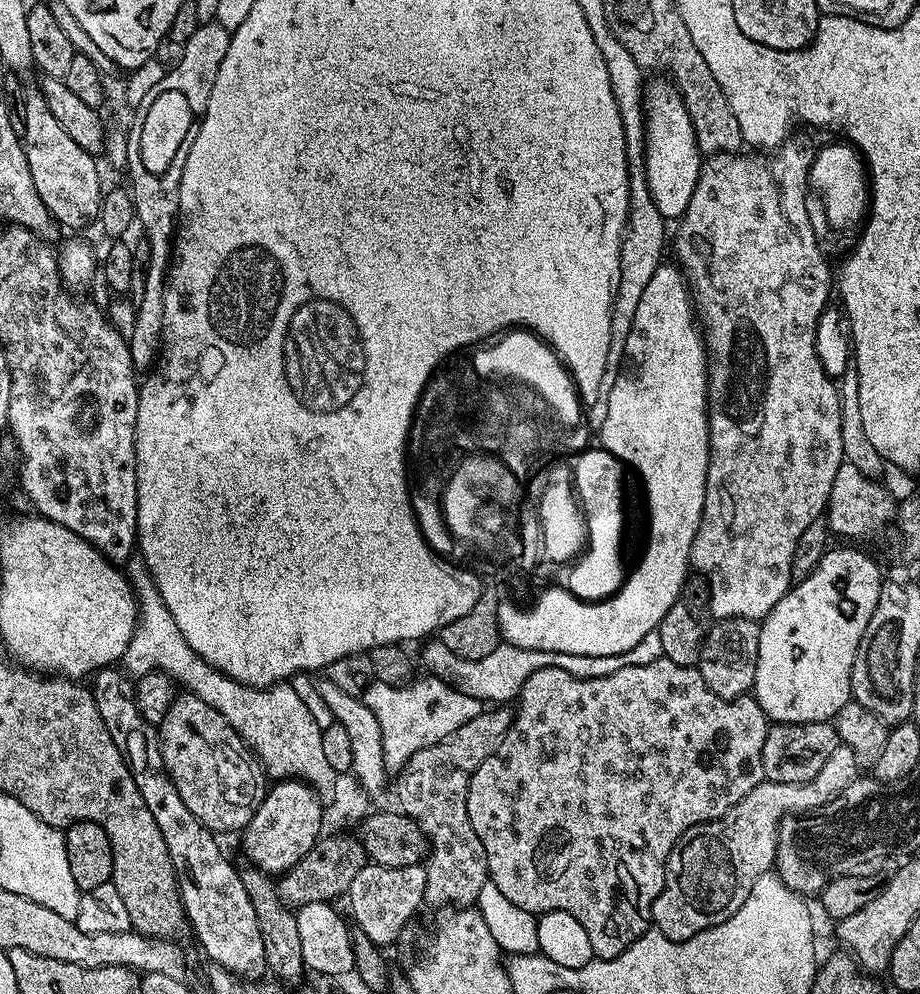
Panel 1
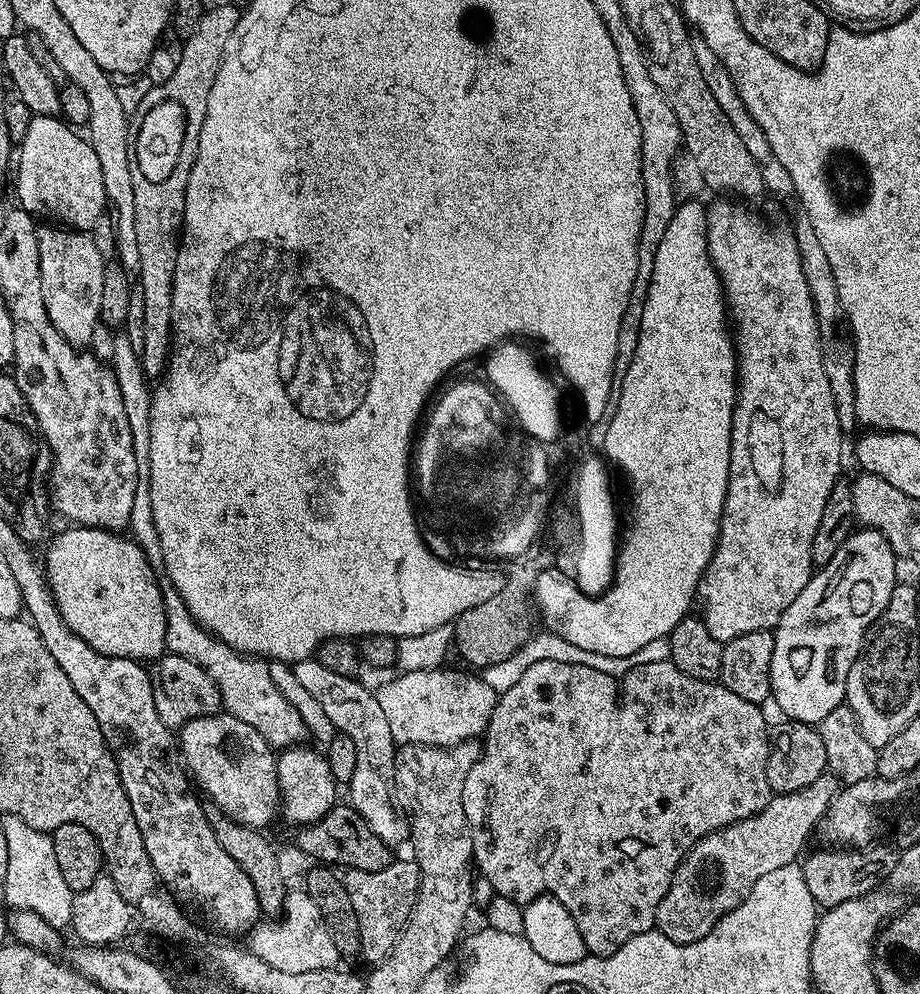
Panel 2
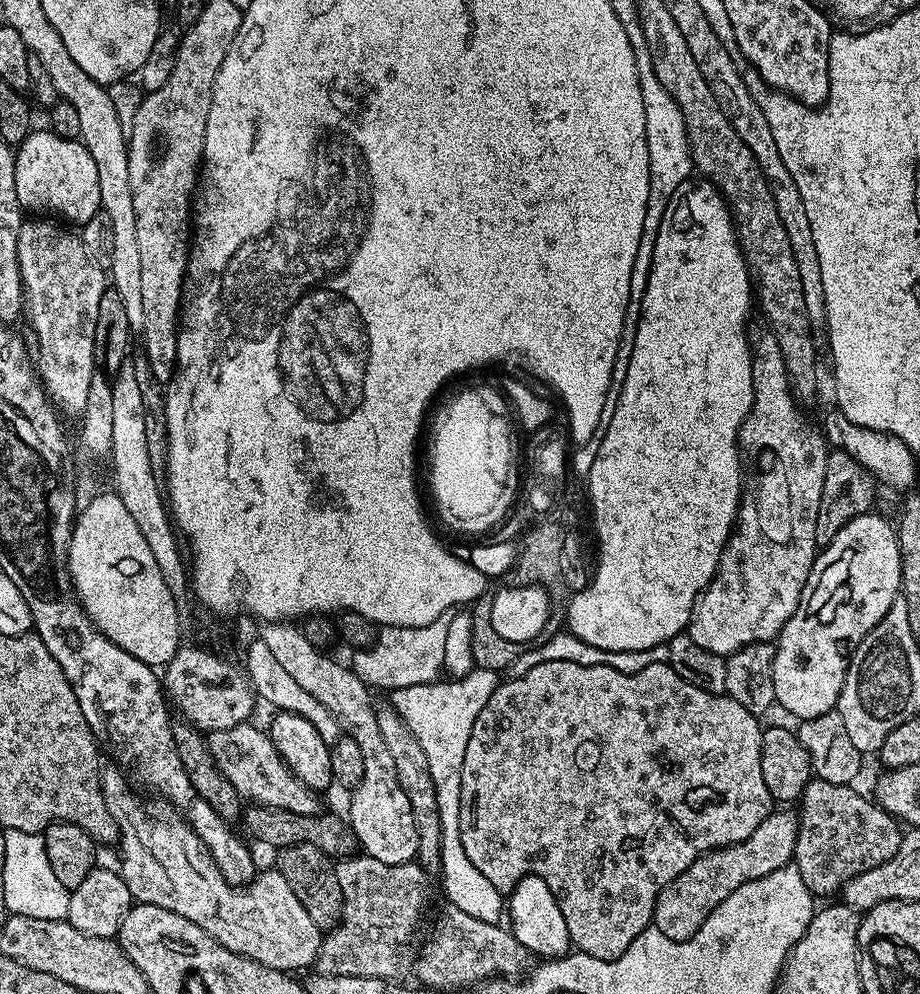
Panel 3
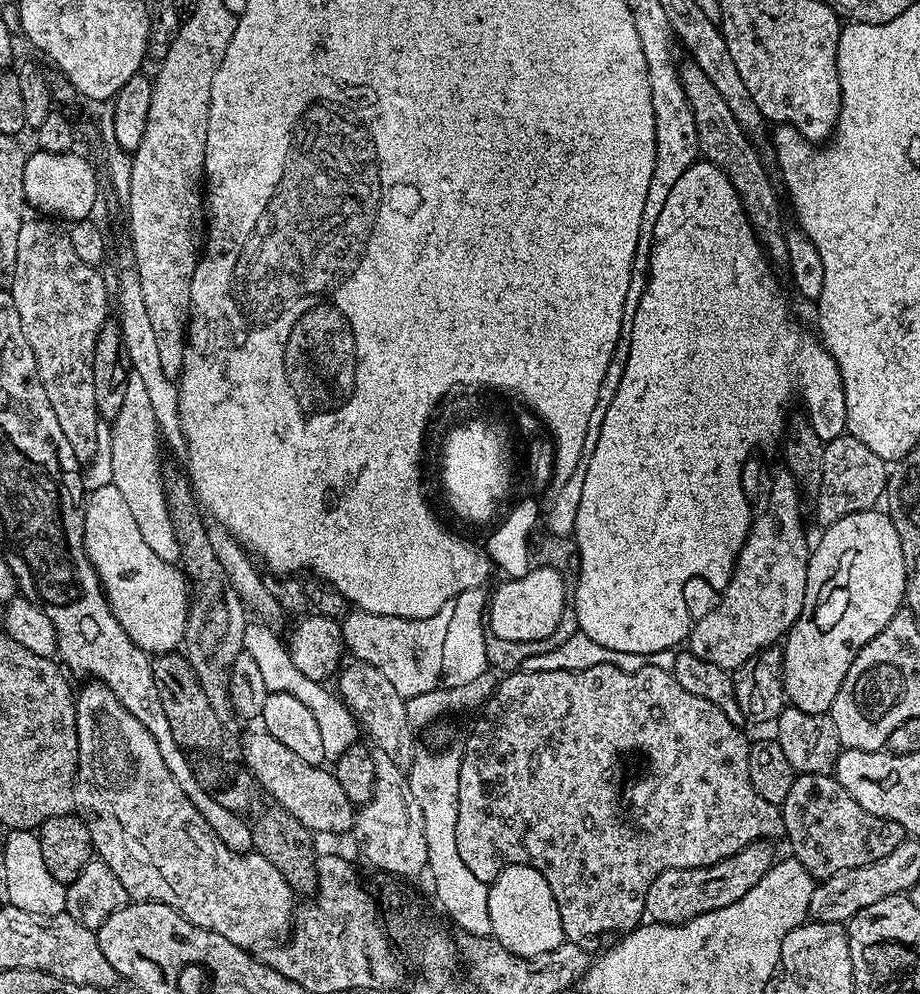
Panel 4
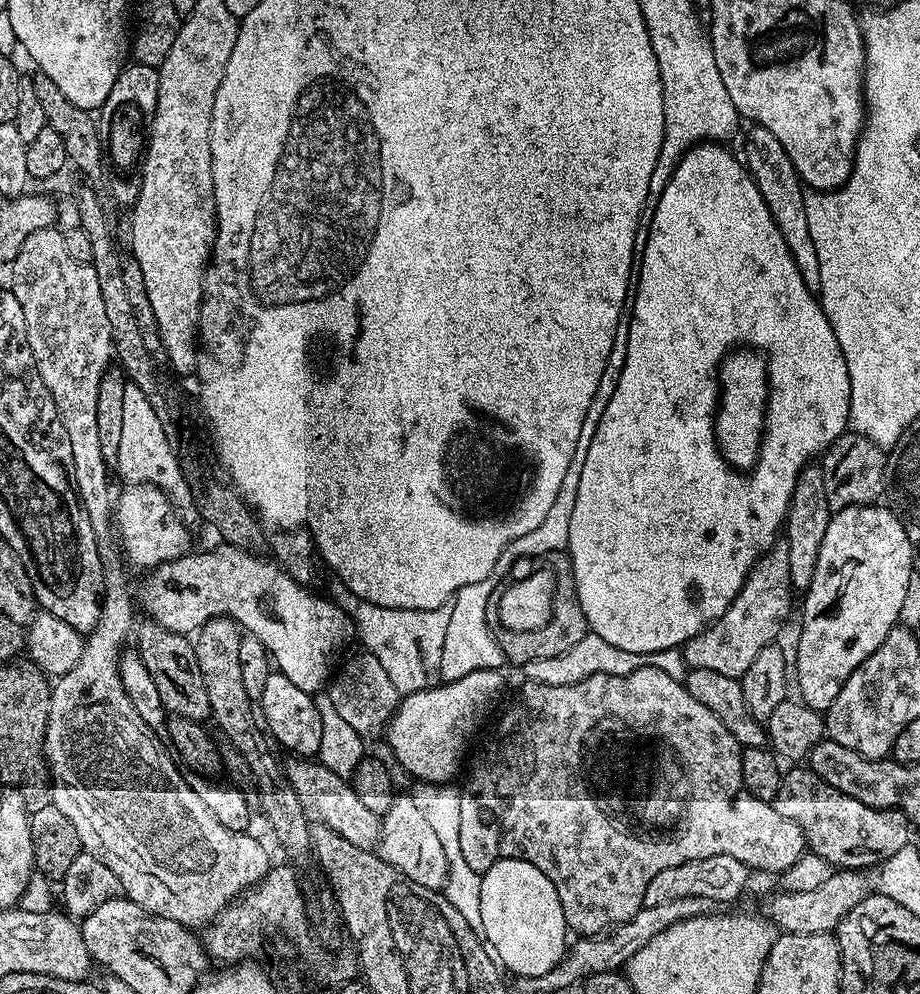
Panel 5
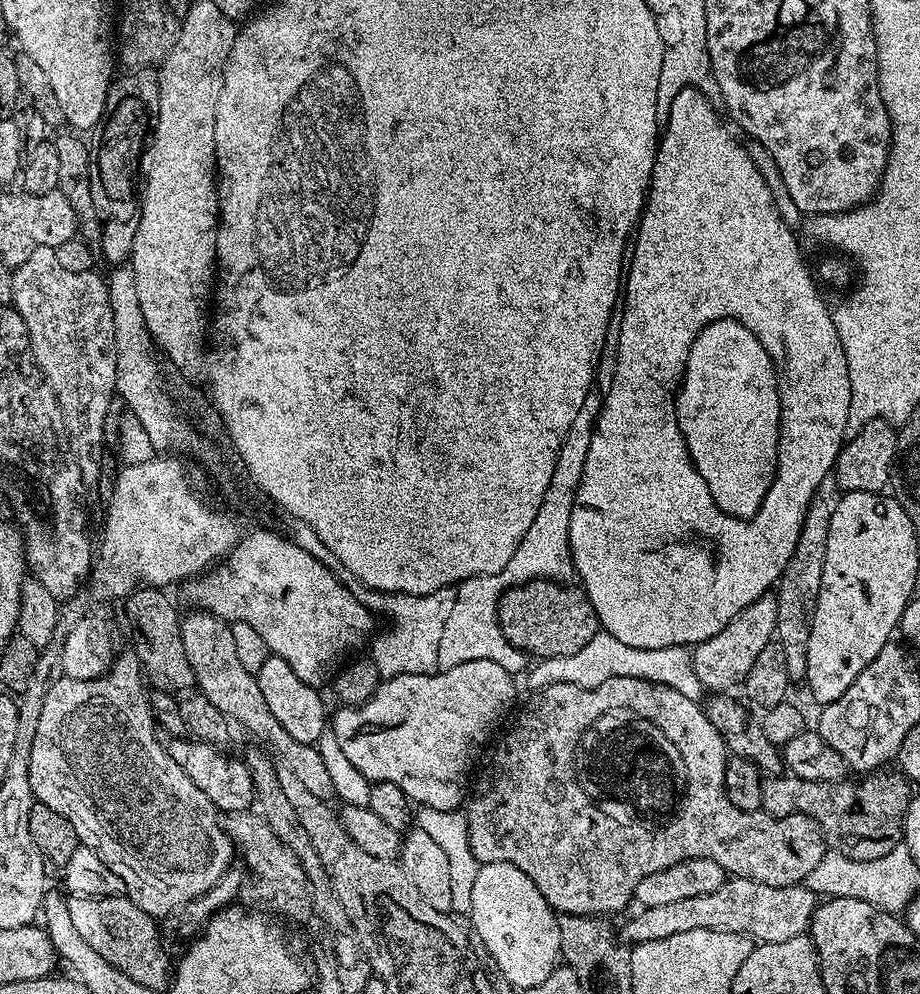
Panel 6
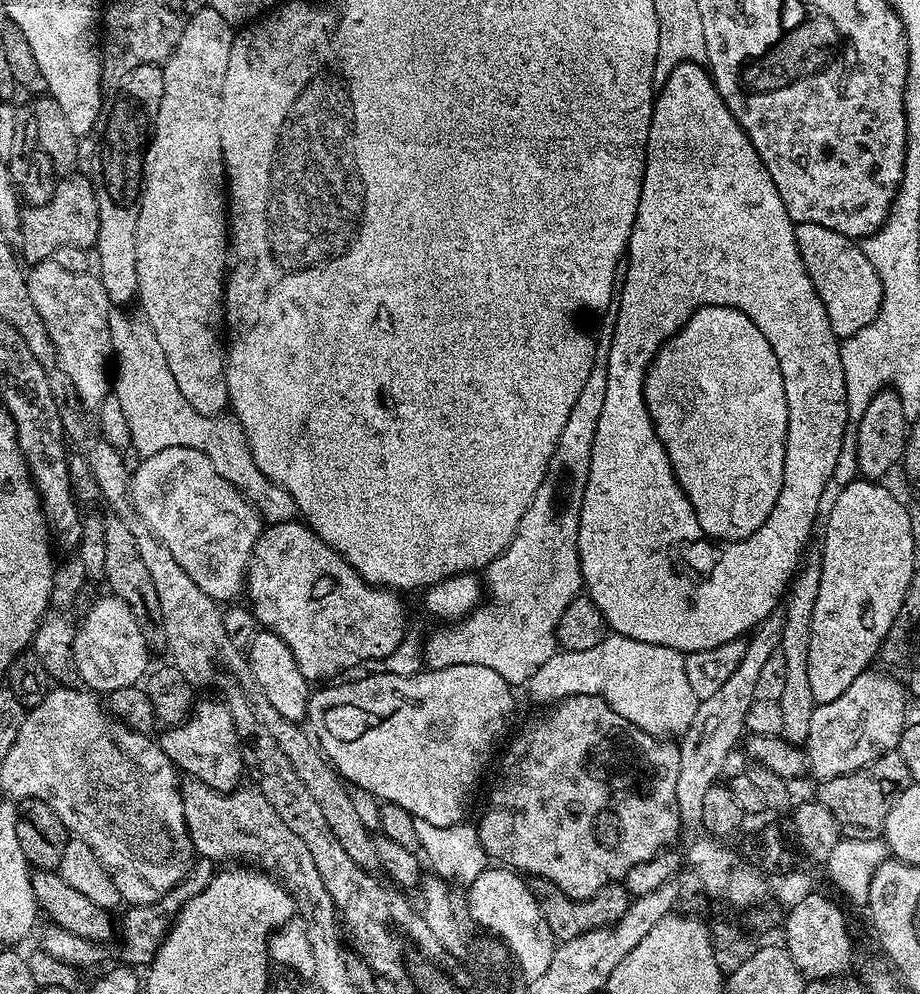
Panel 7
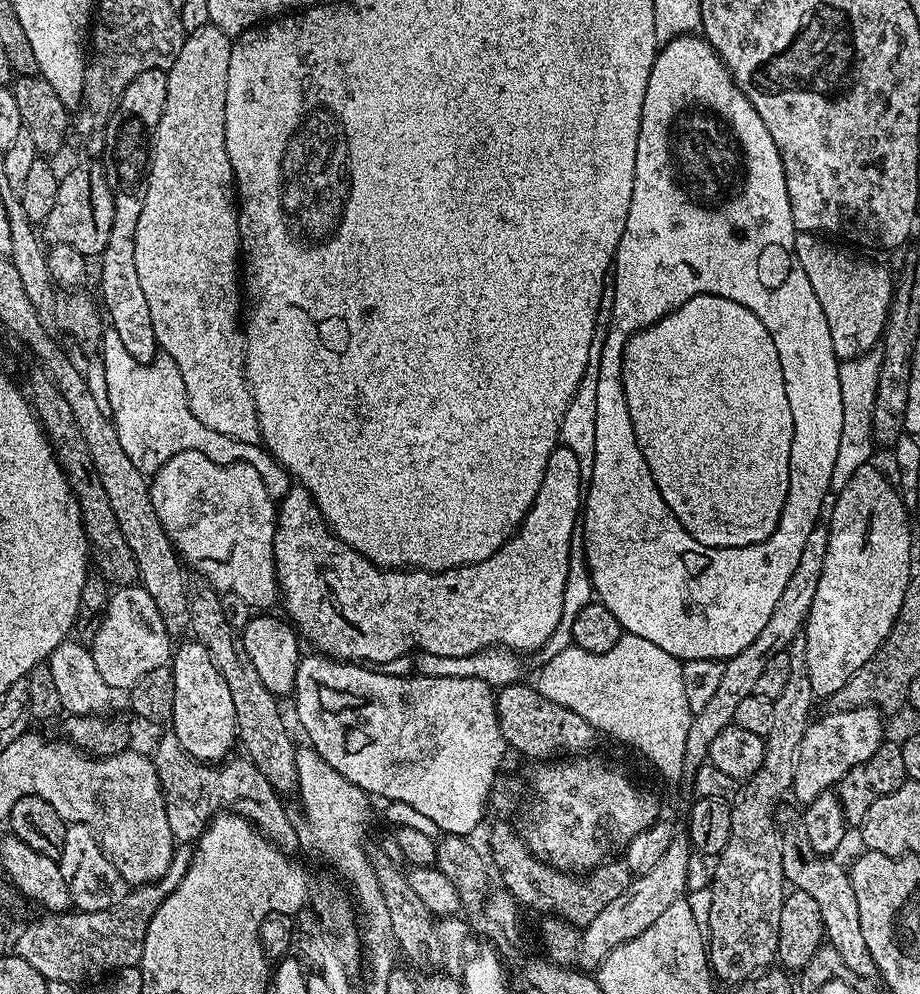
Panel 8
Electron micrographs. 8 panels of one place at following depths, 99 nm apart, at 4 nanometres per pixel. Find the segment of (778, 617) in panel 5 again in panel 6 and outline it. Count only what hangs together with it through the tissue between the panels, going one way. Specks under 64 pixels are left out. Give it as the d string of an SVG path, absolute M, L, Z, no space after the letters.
M775 595L759 596L746 610L742 610L714 638L706 638L691 649L694 674L698 674L698 682L712 694L724 694L732 687L743 685L746 674L750 674L750 666L754 666L758 654L772 641L776 634L778 622L778 606Z

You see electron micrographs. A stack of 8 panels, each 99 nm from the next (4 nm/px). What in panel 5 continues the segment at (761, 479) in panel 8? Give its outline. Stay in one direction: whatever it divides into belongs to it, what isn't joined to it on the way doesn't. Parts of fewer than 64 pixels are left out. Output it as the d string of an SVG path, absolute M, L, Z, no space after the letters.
M733 350L720 363L716 406L716 444L724 461L737 470L748 470L760 459L768 415L768 366L755 350Z

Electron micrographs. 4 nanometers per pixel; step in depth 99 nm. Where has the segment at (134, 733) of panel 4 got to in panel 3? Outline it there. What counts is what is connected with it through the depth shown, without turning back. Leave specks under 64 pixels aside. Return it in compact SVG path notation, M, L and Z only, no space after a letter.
M105 767L101 771L100 785L106 798L106 806L118 829L118 871L135 903L162 906L162 910L182 914L182 918L190 918L194 926L202 926L202 930L206 930L210 938L222 942L226 950L234 950L234 954L242 954L279 972L292 974L297 971L295 968L304 968L307 964L308 967L315 965L316 956L320 953L322 929L316 925L314 918L310 918L310 914L306 914L306 906L298 902L294 890L290 890L290 882L286 882L280 872L257 871L256 877L243 886L226 882L198 834L194 834L188 821L177 809L176 812L172 809L175 807L171 803L156 798L153 804L143 804L132 793L127 778L116 768Z

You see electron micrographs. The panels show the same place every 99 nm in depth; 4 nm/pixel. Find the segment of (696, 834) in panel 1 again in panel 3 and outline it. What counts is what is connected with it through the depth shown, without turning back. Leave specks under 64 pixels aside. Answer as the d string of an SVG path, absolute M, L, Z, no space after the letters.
M774 810L765 818L762 826L758 826L758 830L750 834L750 838L702 854L658 894L652 924L662 934L666 934L666 938L689 940L702 926L702 922L710 918L712 911L722 902L726 902L726 898L730 898L734 890L738 890L738 886L754 878L766 878L766 874L774 874L774 870L779 868L789 867L799 825L795 811Z

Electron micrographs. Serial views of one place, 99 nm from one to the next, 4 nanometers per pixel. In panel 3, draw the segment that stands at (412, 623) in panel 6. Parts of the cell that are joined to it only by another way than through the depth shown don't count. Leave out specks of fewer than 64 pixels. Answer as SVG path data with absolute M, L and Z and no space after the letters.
M455 609L446 610L434 622L420 627L386 627L379 629L375 642L353 653L350 666L370 688L384 688L386 692L403 686L430 684L439 679L443 671L446 637L456 617Z

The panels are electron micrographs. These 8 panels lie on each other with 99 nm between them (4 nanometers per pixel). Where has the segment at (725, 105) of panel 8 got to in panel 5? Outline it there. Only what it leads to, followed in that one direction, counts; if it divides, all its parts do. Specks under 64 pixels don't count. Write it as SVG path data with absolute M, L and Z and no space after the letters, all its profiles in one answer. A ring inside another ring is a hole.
M720 142L693 143L692 148L678 162L658 202L651 209L652 220L647 221L646 250L642 250L642 262L638 265L634 295L630 300L632 317L628 323L630 334L626 342L626 362L622 362L618 386L614 386L614 394L610 394L610 402L606 402L602 418L591 429L590 450L586 450L586 458L582 462L582 478L578 478L574 514L570 514L570 538L566 556L572 559L572 580L576 583L574 600L586 614L590 631L598 634L598 638L606 638L610 646L618 646L618 650L647 654L664 652L668 648L679 649L687 640L694 638L703 628L717 620L730 606L730 602L734 602L738 590L742 590L752 567L777 543L794 492L796 476L805 464L827 452L828 445L844 435L849 427L850 374L846 370L846 358L842 358L842 346L838 346L838 338L834 338L834 330L819 299L802 280L798 266L795 265L762 194L759 193L755 179L745 165L737 157L736 161L724 148L727 147ZM737 346L747 346L761 353L768 366L765 438L760 445L760 459L747 474L741 474L724 461L724 455L716 444L714 419L718 403L720 363Z

